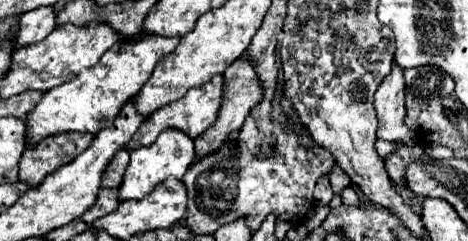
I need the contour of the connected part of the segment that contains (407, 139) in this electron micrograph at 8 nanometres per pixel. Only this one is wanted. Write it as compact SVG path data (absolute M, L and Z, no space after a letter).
M392 65L392 73L384 79L374 95L374 109L378 113L378 131L376 137L384 141L403 141L405 145L417 145L414 131L404 123L404 75L402 67Z

